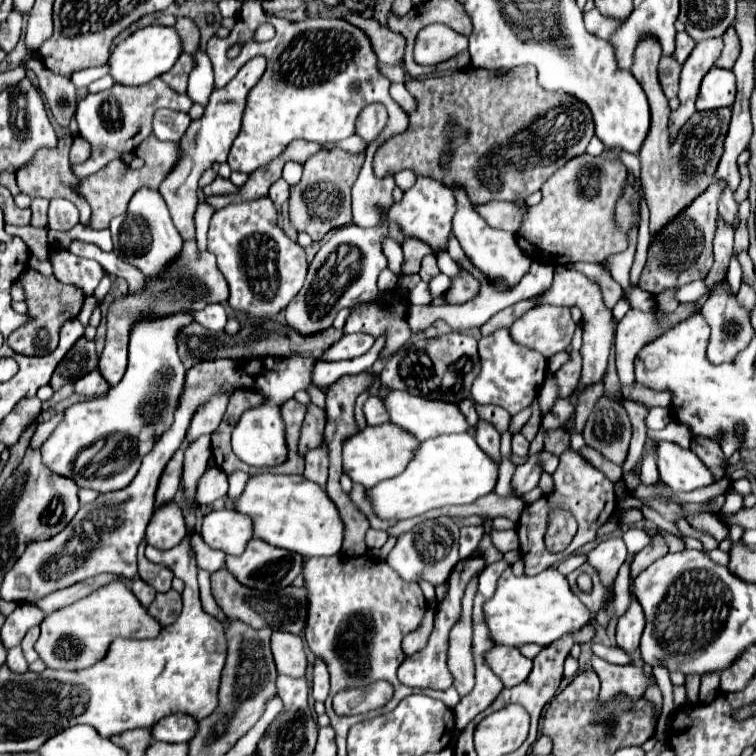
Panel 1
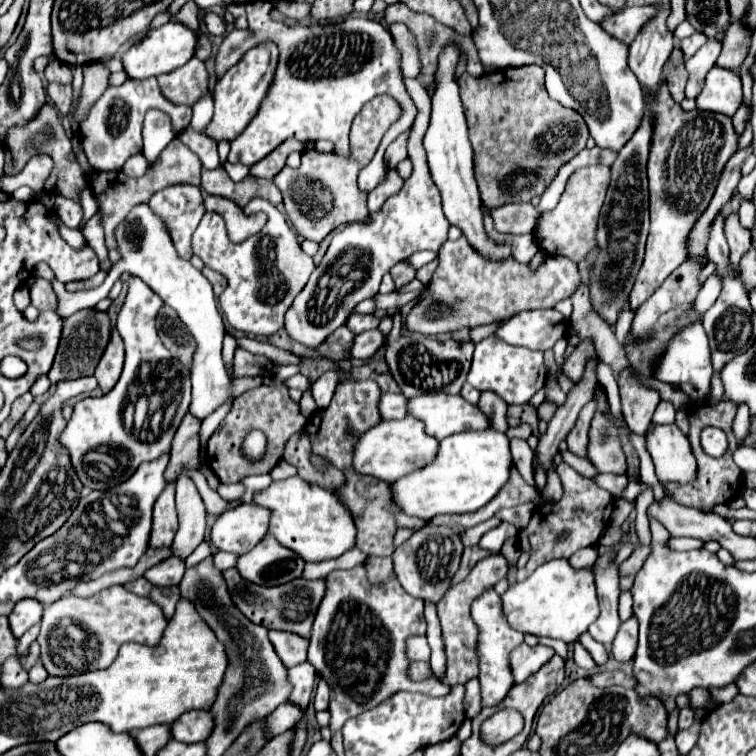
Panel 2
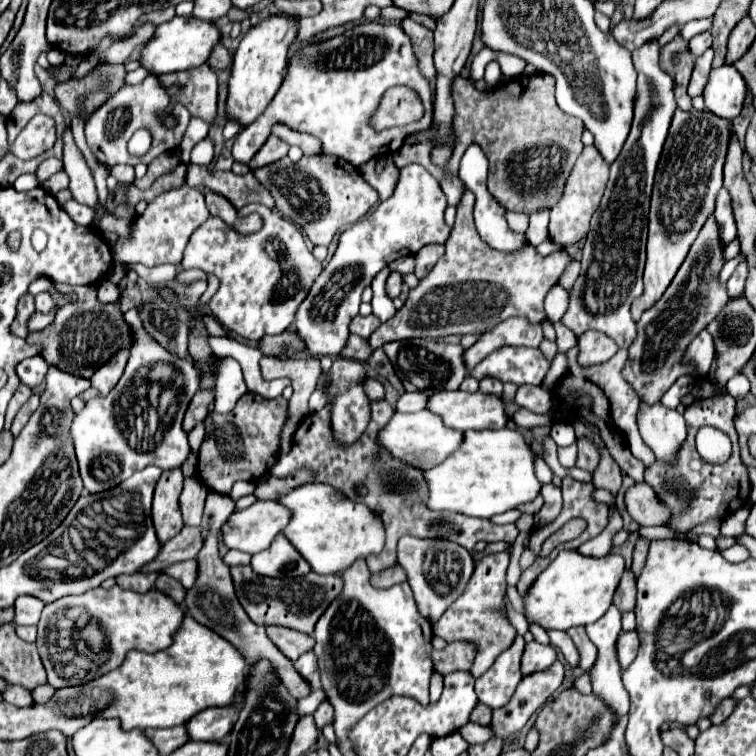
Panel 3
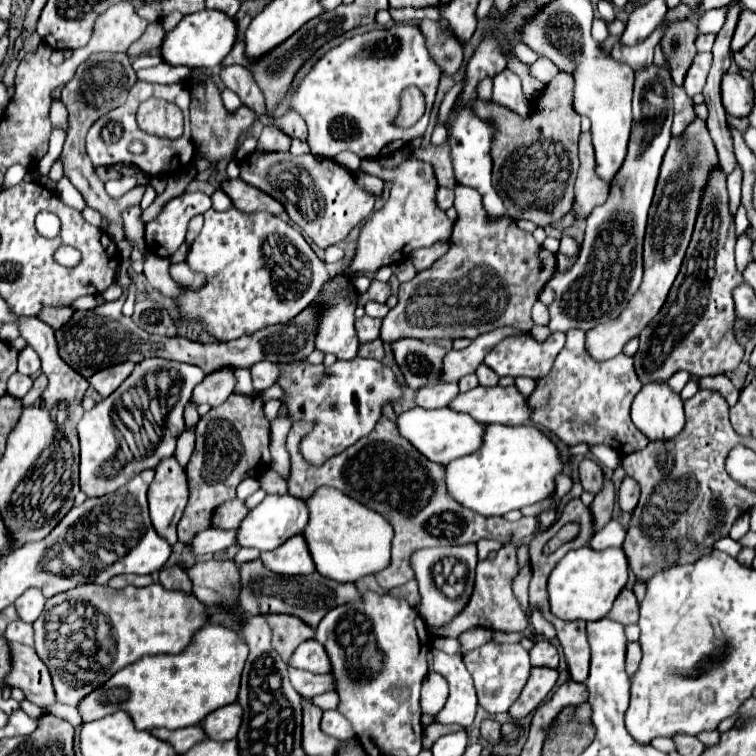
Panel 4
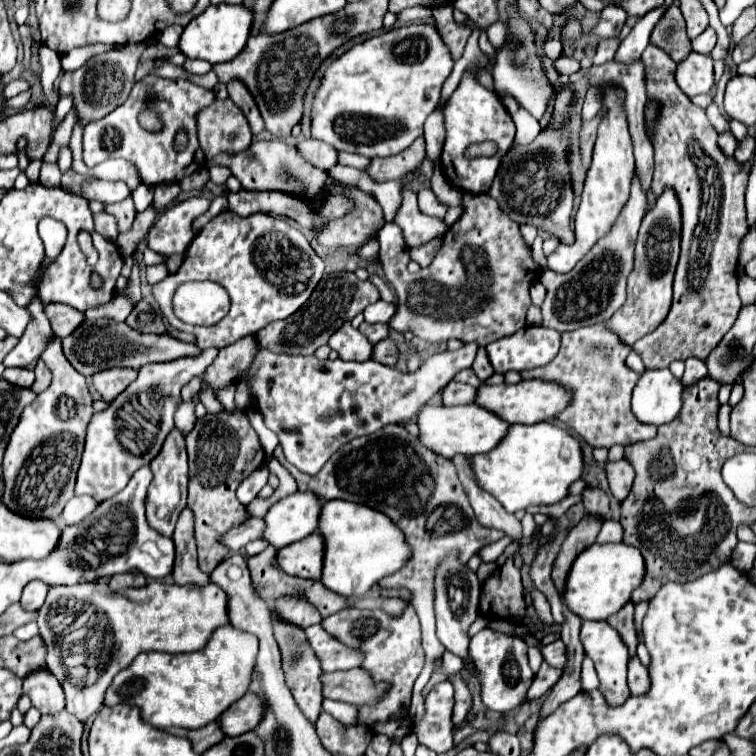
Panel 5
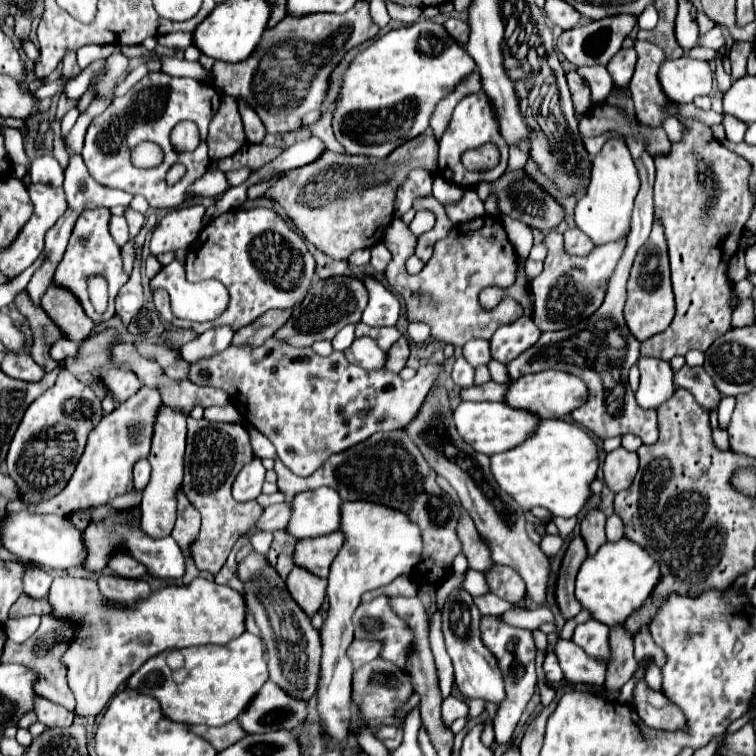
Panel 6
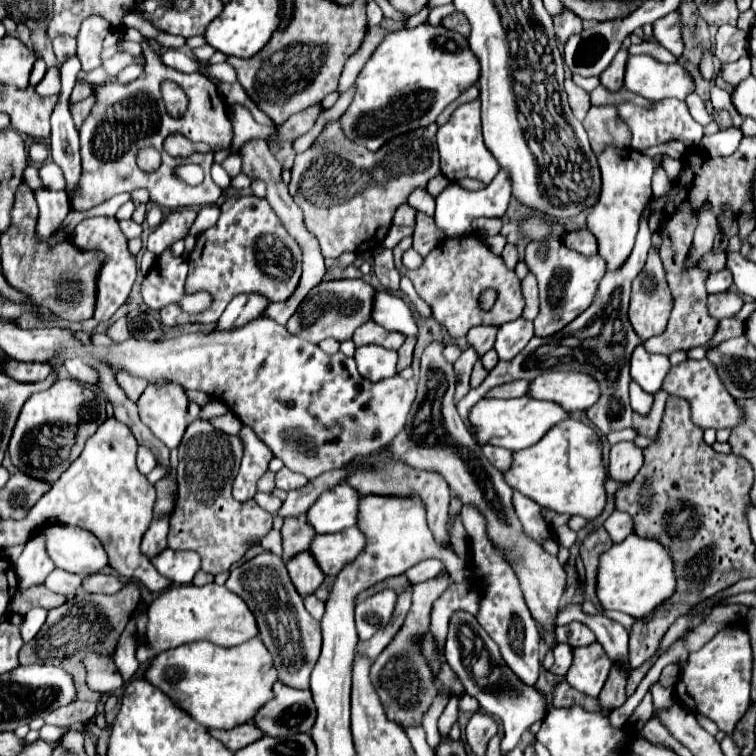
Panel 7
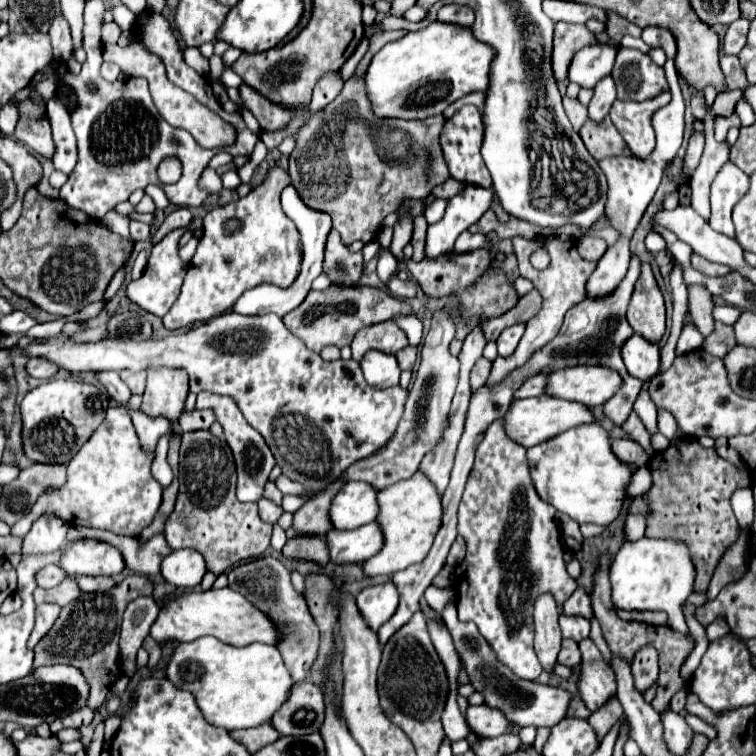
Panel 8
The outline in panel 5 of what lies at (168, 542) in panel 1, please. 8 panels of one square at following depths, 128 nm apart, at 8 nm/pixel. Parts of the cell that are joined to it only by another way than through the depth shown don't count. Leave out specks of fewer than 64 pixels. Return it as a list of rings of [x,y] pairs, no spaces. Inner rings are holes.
[[[174,428],[174,432],[170,432],[162,452],[150,462],[150,468],[154,472],[154,480],[148,486],[148,496],[146,496],[146,516],[148,516],[148,524],[164,534],[164,536],[172,536],[176,520],[180,516],[180,512],[186,508],[186,496],[188,496],[188,460],[186,460],[186,444],[182,434]]]

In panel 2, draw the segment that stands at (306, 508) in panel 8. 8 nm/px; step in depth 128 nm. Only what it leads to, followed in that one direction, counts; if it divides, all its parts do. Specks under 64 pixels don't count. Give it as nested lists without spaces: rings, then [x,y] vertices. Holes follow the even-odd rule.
[[[228,568],[222,572],[230,598],[232,602],[240,608],[240,612],[254,624],[260,624],[268,630],[286,630],[286,632],[294,632],[302,638],[310,636],[312,630],[312,620],[316,616],[316,608],[324,596],[324,580],[292,580],[288,584],[276,586],[276,588],[264,588],[264,586],[256,586],[256,584],[248,584],[248,580],[244,580],[236,568]]]

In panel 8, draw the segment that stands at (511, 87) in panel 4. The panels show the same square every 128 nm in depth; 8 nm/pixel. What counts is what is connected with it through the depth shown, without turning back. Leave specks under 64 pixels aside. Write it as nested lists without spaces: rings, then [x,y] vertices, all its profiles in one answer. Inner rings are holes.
[[[466,186],[460,194],[448,198],[442,220],[428,226],[426,256],[436,258],[444,252],[452,252],[456,238],[482,218],[490,208],[492,198],[494,190],[480,186]]]

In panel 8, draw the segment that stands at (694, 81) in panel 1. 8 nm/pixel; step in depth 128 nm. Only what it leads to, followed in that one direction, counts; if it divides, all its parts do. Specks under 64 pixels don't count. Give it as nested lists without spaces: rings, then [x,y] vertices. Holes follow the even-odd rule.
[[[618,48],[612,78],[616,80],[618,100],[642,102],[670,90],[664,68],[656,66],[648,54],[634,48]]]

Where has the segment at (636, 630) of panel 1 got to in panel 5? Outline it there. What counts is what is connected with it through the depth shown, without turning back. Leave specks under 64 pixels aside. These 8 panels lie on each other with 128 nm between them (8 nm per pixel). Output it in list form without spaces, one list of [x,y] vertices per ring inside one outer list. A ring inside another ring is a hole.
[[[638,656],[628,660],[628,686],[634,696],[648,690],[648,668],[638,660]]]

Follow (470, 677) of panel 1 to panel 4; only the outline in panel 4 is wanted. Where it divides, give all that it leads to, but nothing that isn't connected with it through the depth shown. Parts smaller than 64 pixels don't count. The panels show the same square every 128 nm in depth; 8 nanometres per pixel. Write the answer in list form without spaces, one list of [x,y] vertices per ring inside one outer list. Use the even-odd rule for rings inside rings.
[[[482,720],[480,724],[480,734],[482,738],[486,738],[490,744],[498,744],[502,740],[500,734],[500,724],[496,720]]]

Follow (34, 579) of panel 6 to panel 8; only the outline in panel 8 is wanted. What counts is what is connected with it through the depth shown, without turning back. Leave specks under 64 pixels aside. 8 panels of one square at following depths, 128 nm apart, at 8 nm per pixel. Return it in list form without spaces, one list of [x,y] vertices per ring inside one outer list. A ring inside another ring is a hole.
[[[42,516],[42,520],[36,520],[32,530],[22,542],[22,554],[50,554],[56,552],[60,546],[64,546],[68,532],[68,524],[56,516]]]

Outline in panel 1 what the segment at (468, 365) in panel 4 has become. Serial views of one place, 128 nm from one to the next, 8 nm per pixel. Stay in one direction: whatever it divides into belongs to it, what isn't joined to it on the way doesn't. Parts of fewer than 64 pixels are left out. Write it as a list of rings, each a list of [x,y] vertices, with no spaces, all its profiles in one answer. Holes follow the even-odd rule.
[[[538,304],[512,324],[510,334],[522,346],[550,358],[570,346],[574,330],[576,324],[570,318],[570,308]]]

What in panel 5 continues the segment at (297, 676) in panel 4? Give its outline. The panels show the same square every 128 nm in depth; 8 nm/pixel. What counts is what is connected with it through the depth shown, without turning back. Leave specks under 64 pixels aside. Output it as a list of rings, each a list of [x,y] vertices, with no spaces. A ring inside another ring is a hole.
[[[362,668],[322,674],[320,682],[324,698],[344,700],[354,706],[376,704],[376,696],[380,696],[380,692],[386,688],[386,684],[376,684]]]

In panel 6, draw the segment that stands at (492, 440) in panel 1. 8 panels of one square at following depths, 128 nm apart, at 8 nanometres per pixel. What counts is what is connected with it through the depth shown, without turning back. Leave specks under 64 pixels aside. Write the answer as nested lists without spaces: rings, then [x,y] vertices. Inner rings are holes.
[[[470,340],[464,346],[464,358],[470,362],[472,368],[486,366],[492,360],[490,358],[490,344],[486,340]]]

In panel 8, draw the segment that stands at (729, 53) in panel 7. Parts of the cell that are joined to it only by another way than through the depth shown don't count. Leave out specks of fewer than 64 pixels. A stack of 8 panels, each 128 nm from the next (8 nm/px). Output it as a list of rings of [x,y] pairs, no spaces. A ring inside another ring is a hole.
[[[742,18],[728,26],[728,30],[724,34],[724,42],[722,42],[722,52],[724,54],[738,54],[744,48],[748,26],[750,26],[750,22],[742,20]]]

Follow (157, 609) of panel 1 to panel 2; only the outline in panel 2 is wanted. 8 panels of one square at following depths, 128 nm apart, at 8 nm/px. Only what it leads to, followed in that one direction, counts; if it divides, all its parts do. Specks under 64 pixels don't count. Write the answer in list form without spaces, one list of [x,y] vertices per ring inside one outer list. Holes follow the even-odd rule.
[[[172,586],[172,588],[152,588],[152,594],[150,594],[150,600],[154,604],[158,604],[164,612],[164,618],[170,620],[172,614],[174,614],[174,606],[176,602],[180,600],[180,592],[178,592],[178,586]]]

